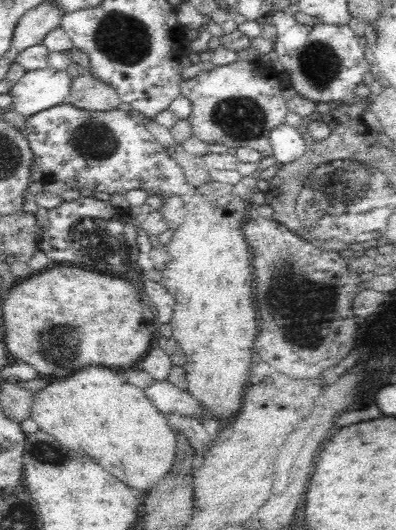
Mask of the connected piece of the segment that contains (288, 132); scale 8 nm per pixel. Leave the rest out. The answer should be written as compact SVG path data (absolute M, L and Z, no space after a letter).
M282 123L269 133L273 157L277 163L288 164L299 159L306 151L307 144L299 130Z

